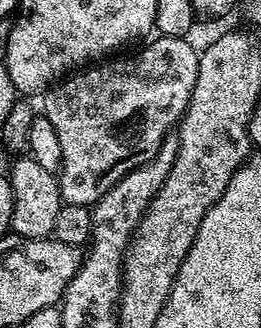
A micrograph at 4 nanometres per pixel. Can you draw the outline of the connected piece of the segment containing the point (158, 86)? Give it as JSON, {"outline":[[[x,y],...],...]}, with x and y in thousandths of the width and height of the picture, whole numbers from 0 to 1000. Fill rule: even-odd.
{"outline":[[[605,110],[598,122],[575,122],[552,140],[556,168],[571,168],[571,210],[586,229],[571,247],[448,241],[433,253],[425,223],[364,216],[364,229],[341,235],[341,247],[356,241],[356,259],[341,259],[333,241],[303,247],[295,259],[249,247],[249,265],[211,259],[169,287],[165,354],[188,366],[195,387],[211,387],[211,412],[226,412],[226,561],[245,622],[352,631],[383,601],[410,595],[410,582],[425,582],[425,570],[441,570],[441,558],[456,558],[456,534],[471,534],[471,521],[494,524],[510,497],[487,491],[502,485],[502,473],[471,473],[471,460],[487,466],[494,454],[487,442],[479,454],[471,442],[456,442],[456,424],[441,424],[448,405],[433,405],[433,381],[456,363],[502,351],[517,326],[563,326],[563,369],[540,399],[540,506],[548,485],[582,488],[602,470],[594,448],[617,445],[632,415],[709,354],[709,335],[724,329],[724,305],[747,277],[759,152],[739,152],[736,122],[701,113]]]}

